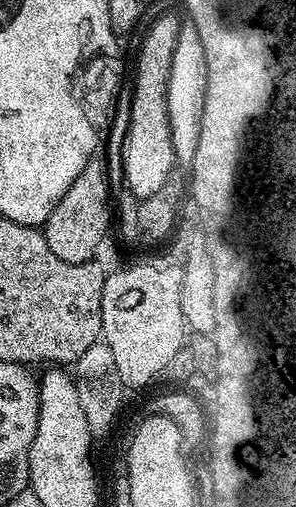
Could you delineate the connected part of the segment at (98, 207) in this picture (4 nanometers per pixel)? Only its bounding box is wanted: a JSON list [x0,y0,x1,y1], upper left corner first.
[44,156,112,264]

